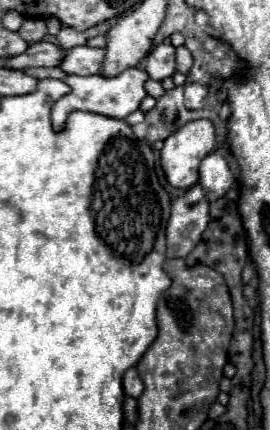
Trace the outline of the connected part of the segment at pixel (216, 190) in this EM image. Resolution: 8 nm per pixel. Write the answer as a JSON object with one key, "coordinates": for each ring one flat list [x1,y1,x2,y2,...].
{"coordinates":[[217,152,205,156,199,168,199,184,209,202,219,200,235,184,235,176,229,162]]}

